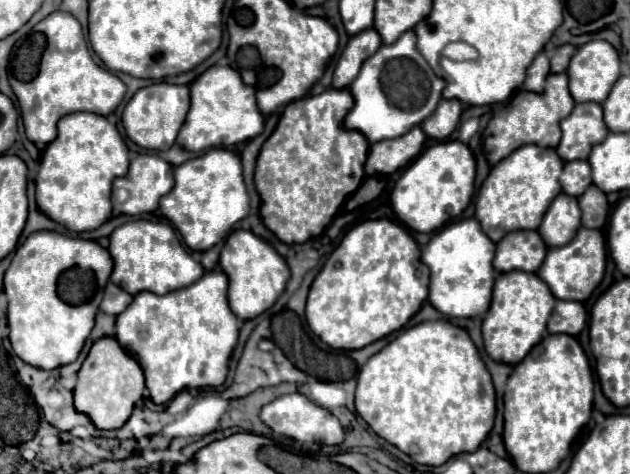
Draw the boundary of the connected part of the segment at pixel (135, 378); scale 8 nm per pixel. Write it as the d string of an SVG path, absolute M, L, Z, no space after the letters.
M114 338L94 342L88 358L84 360L78 382L74 388L74 408L86 414L100 430L118 430L130 418L134 404L144 396L144 374L140 364L128 356Z

